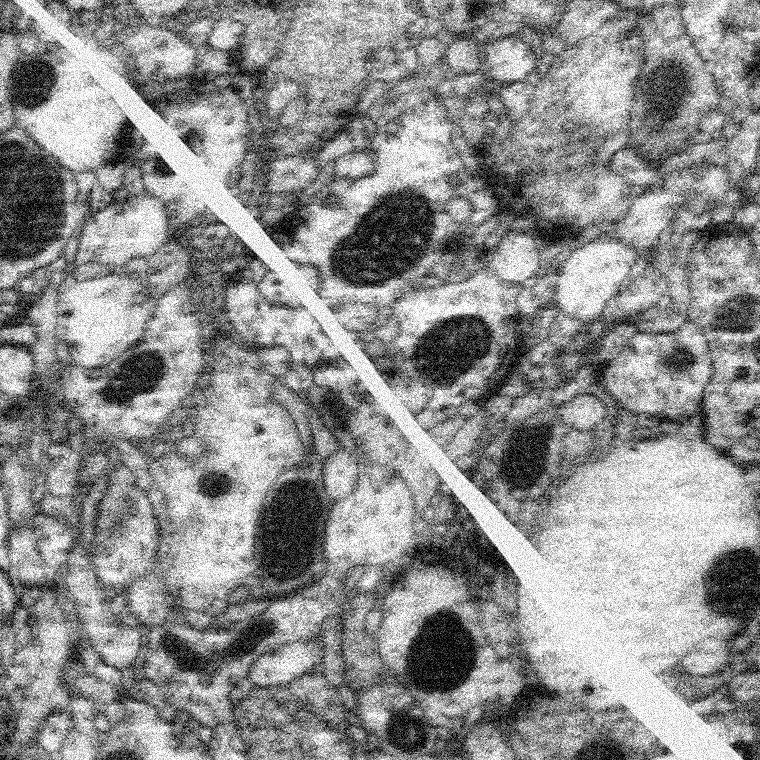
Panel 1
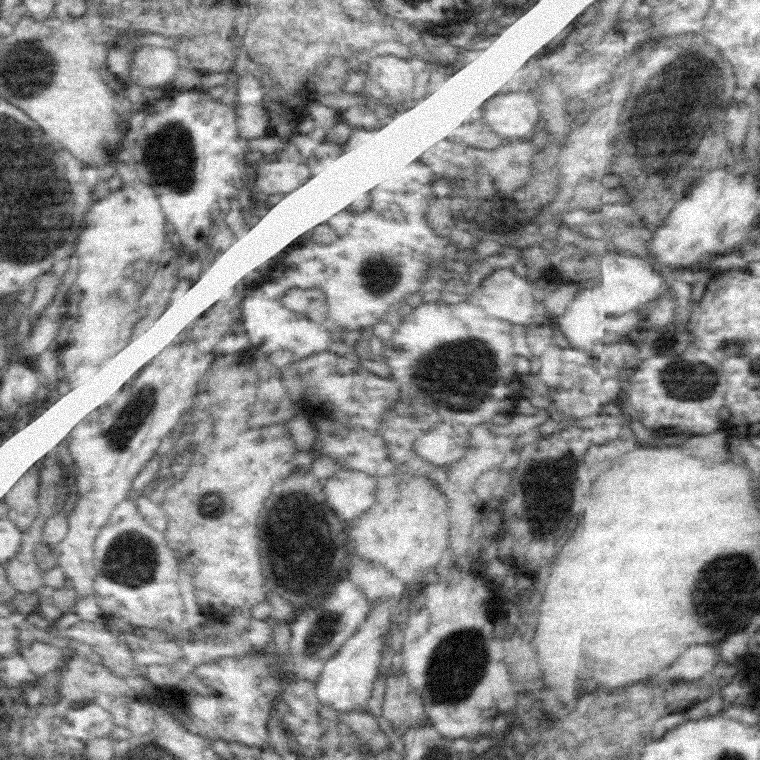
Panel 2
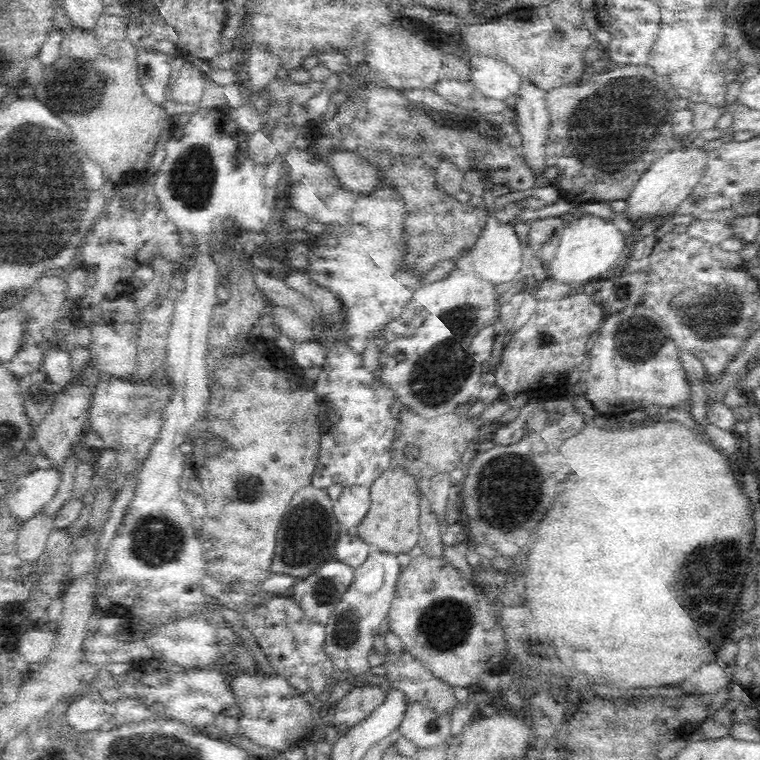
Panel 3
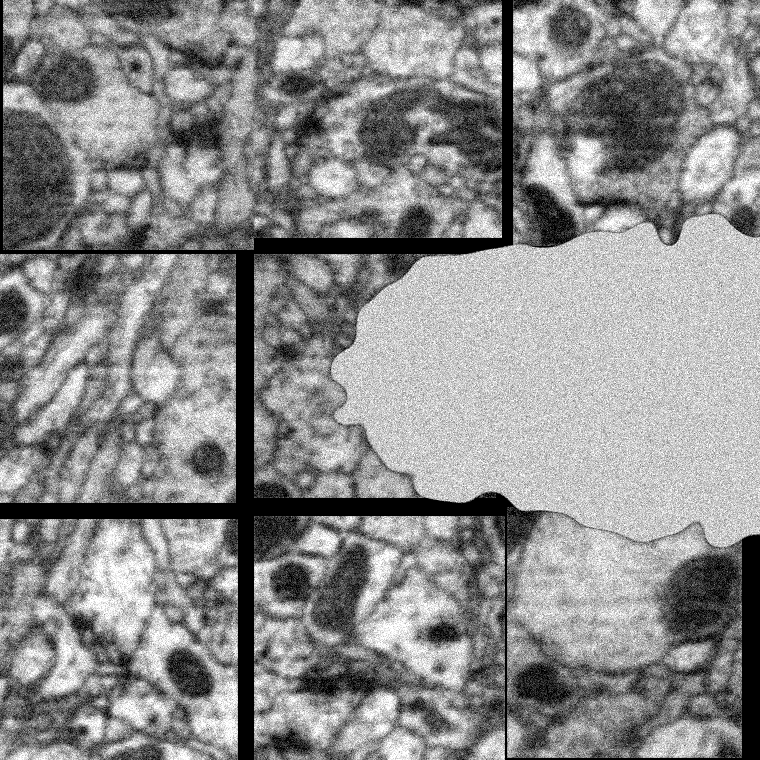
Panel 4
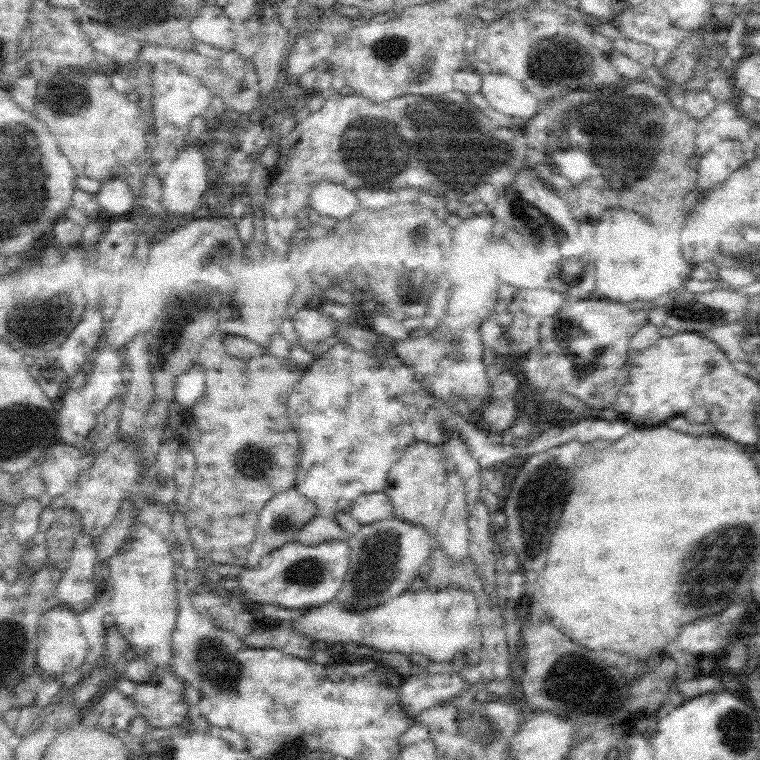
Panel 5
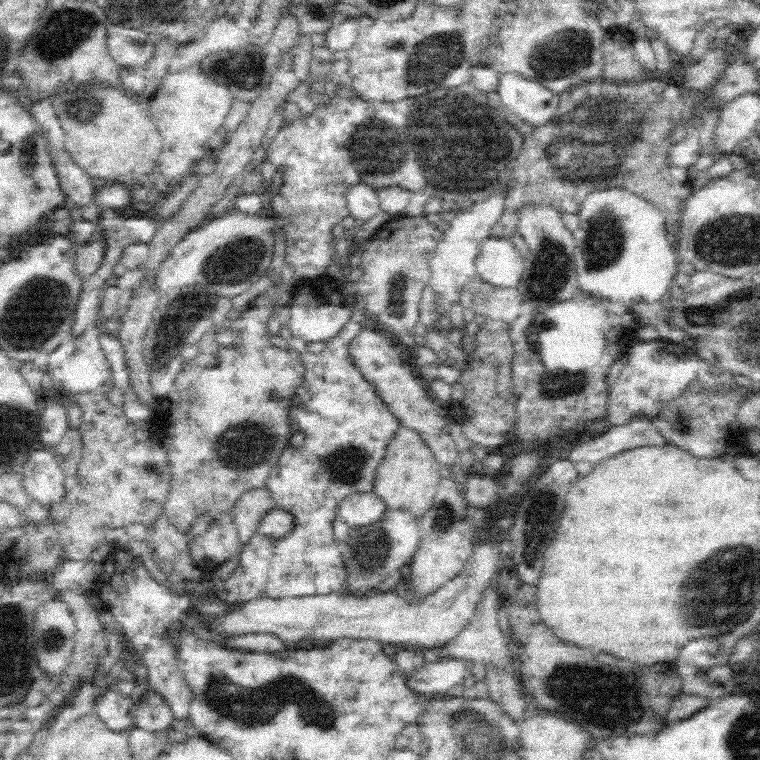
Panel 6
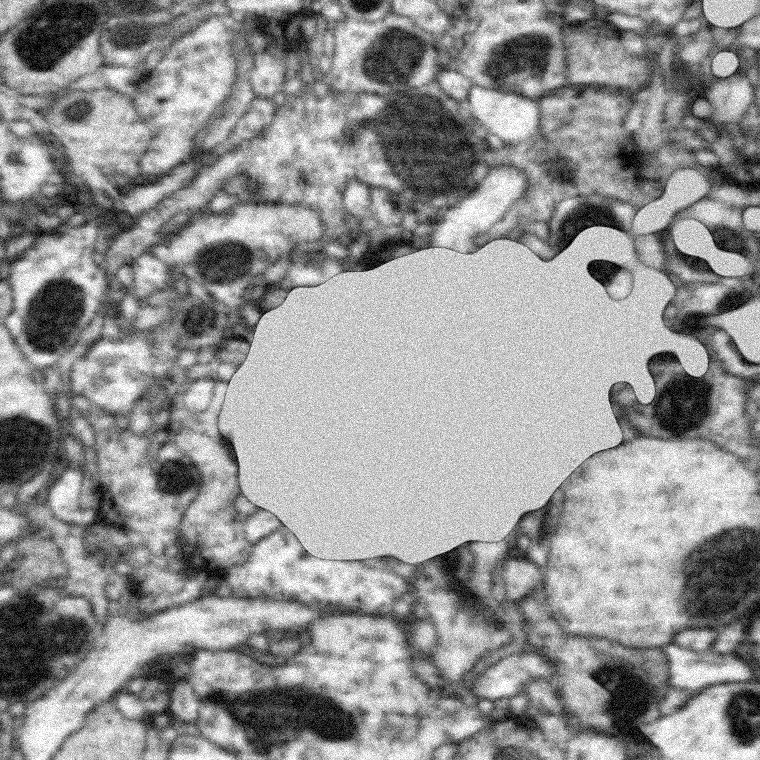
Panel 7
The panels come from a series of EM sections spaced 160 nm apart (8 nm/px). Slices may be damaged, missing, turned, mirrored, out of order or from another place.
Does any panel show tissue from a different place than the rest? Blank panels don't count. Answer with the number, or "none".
none

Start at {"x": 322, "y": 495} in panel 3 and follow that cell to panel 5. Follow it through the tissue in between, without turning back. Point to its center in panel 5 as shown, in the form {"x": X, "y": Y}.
{"x": 280, "y": 524}

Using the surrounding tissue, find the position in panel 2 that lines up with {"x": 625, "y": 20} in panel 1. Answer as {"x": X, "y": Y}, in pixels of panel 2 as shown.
{"x": 642, "y": 31}

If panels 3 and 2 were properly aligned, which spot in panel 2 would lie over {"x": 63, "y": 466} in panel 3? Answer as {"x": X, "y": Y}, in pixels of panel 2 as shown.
{"x": 34, "y": 510}

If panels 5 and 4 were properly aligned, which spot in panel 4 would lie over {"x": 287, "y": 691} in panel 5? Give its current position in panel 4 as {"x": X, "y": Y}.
{"x": 276, "y": 704}

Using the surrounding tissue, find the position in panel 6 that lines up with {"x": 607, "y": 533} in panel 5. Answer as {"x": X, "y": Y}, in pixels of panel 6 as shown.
{"x": 603, "y": 550}

